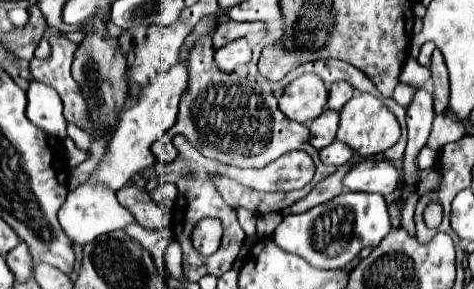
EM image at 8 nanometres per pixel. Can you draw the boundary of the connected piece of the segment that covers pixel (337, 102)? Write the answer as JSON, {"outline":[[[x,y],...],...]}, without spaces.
{"outline":[[[335,82],[329,90],[329,102],[327,108],[329,110],[341,110],[345,106],[347,100],[351,100],[351,96],[355,94],[355,90],[347,84],[347,82]]]}

